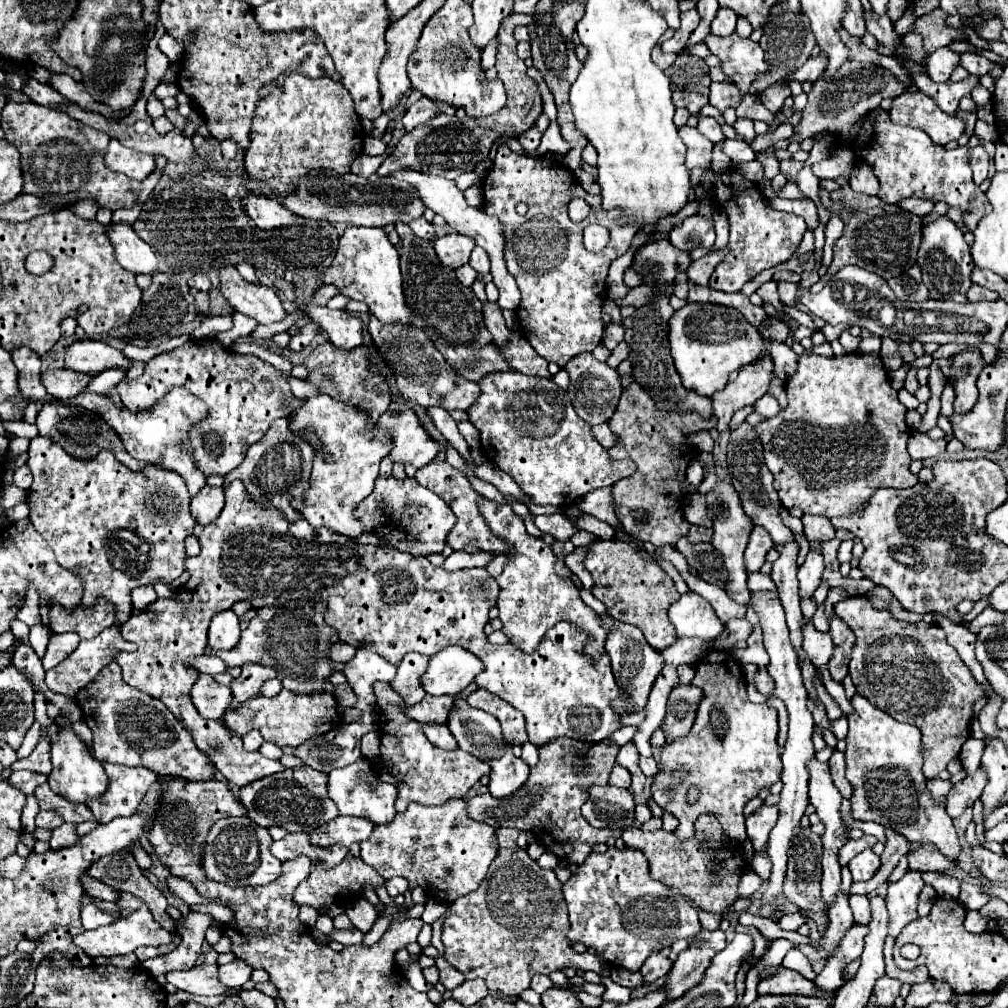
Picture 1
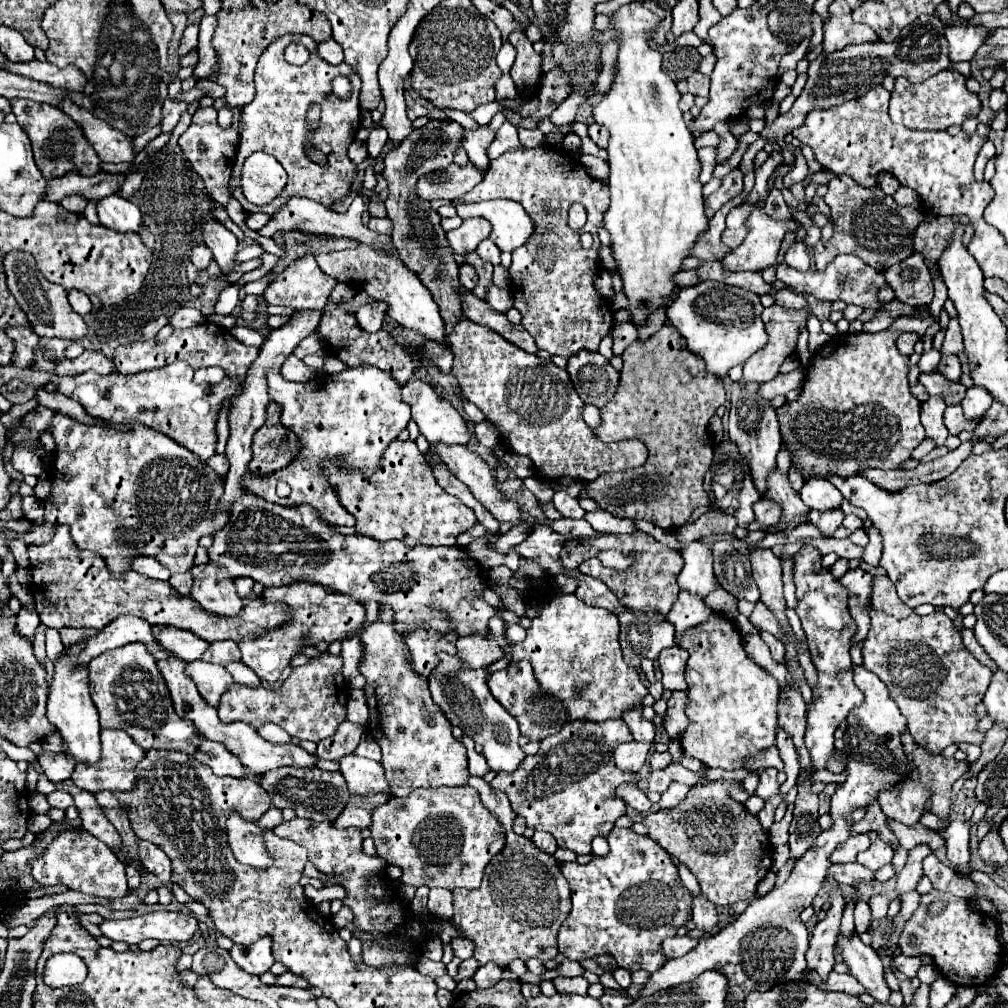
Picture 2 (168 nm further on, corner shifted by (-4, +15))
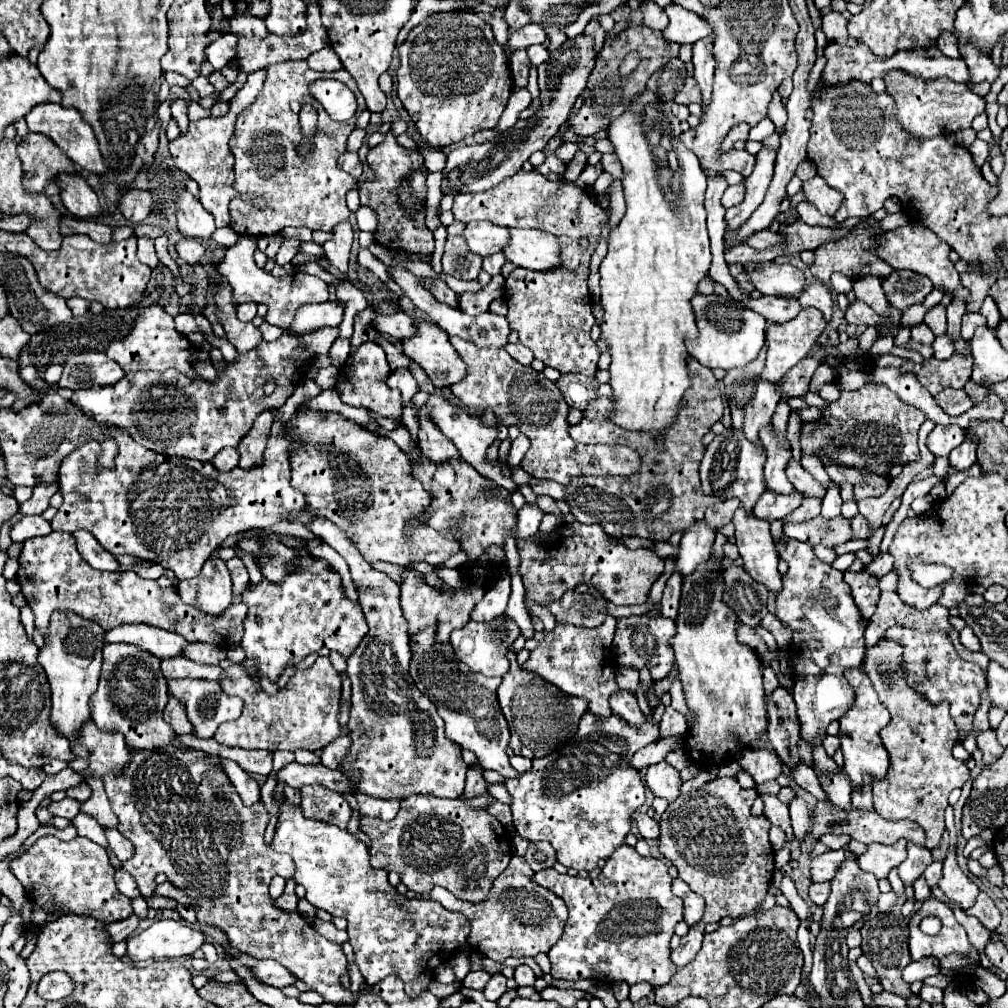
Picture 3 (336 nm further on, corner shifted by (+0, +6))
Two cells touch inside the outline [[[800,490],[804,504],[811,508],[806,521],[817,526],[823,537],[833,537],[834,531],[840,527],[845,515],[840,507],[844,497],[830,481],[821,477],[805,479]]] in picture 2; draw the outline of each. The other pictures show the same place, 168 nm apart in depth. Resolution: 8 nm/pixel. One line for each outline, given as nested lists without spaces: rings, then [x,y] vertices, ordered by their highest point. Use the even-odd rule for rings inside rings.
[[[821,477],[805,479],[800,490],[800,497],[804,504],[820,512],[838,508],[843,503],[844,497],[830,481]]]
[[[841,507],[829,509],[820,512],[820,510],[811,509],[810,513],[805,516],[806,521],[817,526],[823,533],[823,537],[833,537],[834,531],[840,527],[845,518]]]

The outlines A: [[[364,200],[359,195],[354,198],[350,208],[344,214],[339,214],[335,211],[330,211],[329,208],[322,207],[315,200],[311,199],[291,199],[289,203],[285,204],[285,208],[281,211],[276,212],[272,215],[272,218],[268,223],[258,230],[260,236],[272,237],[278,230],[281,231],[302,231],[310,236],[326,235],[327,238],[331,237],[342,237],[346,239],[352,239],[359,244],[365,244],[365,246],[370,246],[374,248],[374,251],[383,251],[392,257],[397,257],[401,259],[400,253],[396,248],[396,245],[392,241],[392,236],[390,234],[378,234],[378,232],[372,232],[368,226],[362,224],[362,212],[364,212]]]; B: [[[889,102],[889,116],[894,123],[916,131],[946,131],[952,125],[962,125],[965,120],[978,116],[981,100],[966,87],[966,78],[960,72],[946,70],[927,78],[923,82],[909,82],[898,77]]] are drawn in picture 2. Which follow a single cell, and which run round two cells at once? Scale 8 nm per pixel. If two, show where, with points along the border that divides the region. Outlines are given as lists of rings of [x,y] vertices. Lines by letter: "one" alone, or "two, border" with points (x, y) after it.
A: one
B: one

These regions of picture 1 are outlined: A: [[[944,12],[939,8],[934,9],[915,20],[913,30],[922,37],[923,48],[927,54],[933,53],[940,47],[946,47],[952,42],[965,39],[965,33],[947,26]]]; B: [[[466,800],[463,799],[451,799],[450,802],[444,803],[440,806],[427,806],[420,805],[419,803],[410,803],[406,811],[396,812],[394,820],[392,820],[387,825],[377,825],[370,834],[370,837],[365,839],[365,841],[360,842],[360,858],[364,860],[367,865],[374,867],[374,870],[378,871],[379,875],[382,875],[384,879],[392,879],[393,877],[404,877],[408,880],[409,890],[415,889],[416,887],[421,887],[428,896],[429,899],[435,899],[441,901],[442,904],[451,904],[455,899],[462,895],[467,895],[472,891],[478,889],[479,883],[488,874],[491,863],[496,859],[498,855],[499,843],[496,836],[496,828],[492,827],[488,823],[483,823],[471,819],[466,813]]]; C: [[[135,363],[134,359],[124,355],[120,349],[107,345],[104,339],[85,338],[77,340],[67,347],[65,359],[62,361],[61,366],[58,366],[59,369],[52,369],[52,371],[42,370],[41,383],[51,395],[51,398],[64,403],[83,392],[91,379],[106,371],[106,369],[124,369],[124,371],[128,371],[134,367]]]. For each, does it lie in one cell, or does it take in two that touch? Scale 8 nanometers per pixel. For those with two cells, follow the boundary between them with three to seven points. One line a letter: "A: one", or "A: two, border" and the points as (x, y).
A: one
B: one
C: two, border (60, 366), (79, 373), (90, 374), (93, 377)

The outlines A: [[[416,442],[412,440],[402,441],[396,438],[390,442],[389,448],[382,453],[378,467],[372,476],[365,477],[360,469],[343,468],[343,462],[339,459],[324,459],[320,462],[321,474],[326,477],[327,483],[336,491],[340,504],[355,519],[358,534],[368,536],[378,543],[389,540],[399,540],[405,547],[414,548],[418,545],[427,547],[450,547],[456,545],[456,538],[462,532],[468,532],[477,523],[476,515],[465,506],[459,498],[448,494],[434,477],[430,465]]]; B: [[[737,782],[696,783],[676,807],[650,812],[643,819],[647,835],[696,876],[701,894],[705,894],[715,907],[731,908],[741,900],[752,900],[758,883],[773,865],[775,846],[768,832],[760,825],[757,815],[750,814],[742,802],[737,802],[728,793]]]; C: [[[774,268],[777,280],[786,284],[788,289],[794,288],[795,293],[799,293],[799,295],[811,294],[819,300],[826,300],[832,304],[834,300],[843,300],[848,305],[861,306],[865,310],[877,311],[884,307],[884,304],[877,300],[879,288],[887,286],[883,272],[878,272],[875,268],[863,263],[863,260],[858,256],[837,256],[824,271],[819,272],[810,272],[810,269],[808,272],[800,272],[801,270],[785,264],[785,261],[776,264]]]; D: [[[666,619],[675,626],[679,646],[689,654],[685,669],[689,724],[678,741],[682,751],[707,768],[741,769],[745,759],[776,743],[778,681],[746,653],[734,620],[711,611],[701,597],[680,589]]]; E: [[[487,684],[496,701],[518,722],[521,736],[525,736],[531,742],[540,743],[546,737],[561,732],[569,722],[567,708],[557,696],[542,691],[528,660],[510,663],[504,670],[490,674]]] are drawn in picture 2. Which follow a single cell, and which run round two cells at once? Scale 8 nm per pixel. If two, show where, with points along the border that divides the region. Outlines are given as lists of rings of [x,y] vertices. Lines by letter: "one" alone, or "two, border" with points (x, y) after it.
A: one
B: one
C: one
D: two, border (711, 611), (703, 621), (689, 627), (680, 636), (678, 641)
E: one

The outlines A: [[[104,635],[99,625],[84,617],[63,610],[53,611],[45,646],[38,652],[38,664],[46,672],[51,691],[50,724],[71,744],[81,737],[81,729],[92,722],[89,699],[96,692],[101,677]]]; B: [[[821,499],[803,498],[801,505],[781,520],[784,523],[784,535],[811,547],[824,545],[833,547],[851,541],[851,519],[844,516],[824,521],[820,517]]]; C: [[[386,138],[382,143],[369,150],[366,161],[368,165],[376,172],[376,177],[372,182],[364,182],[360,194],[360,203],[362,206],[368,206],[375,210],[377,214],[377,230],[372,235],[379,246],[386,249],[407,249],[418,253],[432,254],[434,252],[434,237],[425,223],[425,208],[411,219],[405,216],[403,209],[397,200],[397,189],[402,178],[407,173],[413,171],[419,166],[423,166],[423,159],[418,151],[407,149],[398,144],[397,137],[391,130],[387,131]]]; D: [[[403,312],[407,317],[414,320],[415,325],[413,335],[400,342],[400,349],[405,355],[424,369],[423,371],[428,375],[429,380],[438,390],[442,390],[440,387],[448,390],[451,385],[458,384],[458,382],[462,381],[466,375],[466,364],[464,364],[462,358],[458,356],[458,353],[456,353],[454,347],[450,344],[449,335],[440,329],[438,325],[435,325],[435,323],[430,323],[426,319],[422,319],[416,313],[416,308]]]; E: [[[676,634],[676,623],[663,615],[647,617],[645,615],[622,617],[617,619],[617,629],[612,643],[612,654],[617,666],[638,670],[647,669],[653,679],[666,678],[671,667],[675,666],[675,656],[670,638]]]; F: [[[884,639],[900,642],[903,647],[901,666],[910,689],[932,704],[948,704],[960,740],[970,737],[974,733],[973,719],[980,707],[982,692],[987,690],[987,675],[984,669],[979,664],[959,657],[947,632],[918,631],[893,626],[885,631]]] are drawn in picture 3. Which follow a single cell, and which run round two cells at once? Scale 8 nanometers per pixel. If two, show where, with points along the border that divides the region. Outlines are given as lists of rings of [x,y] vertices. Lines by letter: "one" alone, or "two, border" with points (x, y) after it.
A: one
B: two, border (818, 516), (802, 522), (788, 522), (784, 526)
C: one
D: one
E: one
F: one

